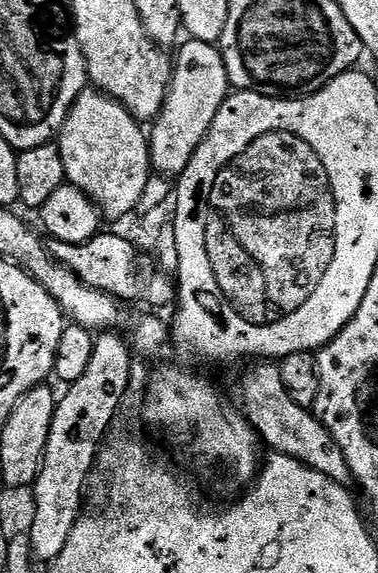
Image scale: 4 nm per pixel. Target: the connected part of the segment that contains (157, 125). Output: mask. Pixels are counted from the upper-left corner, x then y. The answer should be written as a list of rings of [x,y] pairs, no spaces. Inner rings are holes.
[[[187,40],[178,50],[179,55],[173,58],[171,80],[167,83],[167,99],[149,126],[151,169],[156,175],[168,180],[178,179],[185,172],[189,160],[193,160],[197,148],[211,131],[221,104],[225,104],[233,90],[218,45]]]

